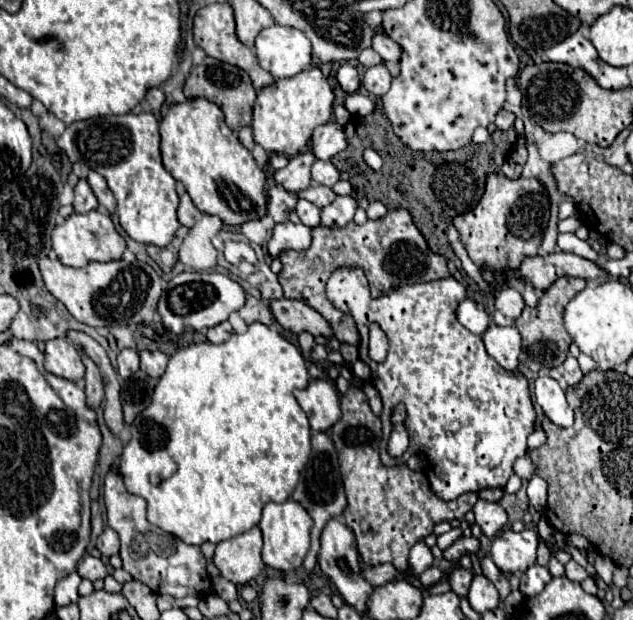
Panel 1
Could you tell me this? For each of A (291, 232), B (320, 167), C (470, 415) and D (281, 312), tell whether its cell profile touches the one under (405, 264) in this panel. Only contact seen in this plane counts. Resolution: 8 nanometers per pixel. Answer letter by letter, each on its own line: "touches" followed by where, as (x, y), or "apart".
A: touches (297, 249)
B: apart
C: touches (369, 292)
D: touches (313, 309)

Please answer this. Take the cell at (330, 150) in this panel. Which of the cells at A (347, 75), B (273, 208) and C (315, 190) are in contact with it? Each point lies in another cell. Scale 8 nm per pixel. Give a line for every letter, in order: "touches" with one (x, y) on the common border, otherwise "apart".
A: apart
B: apart
C: apart

